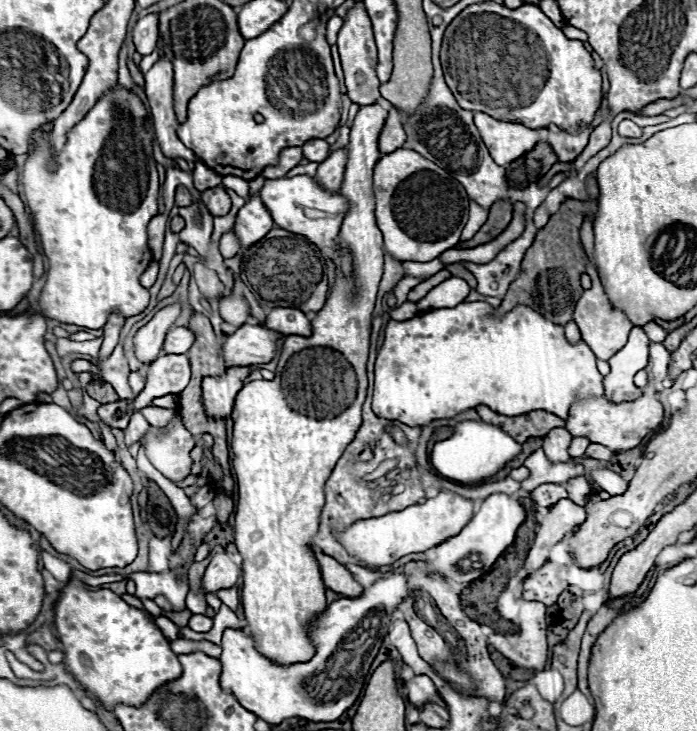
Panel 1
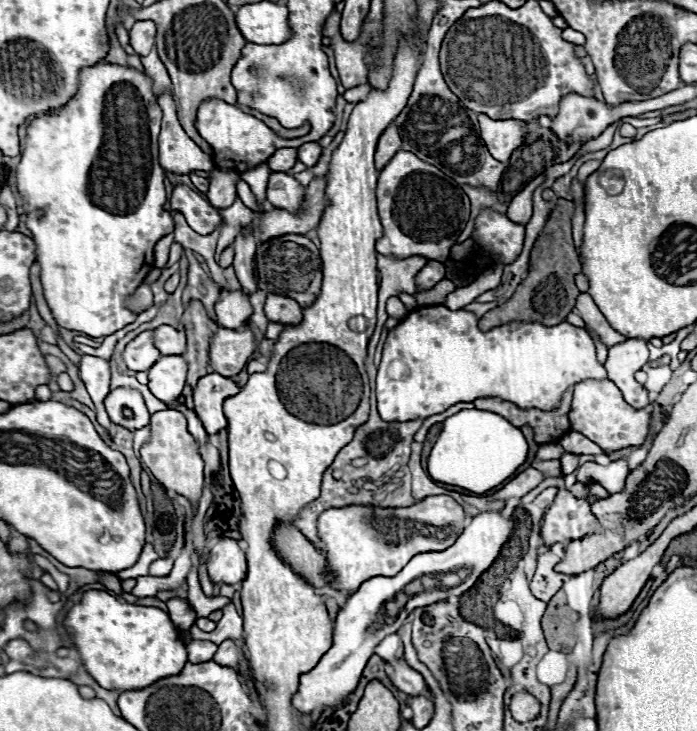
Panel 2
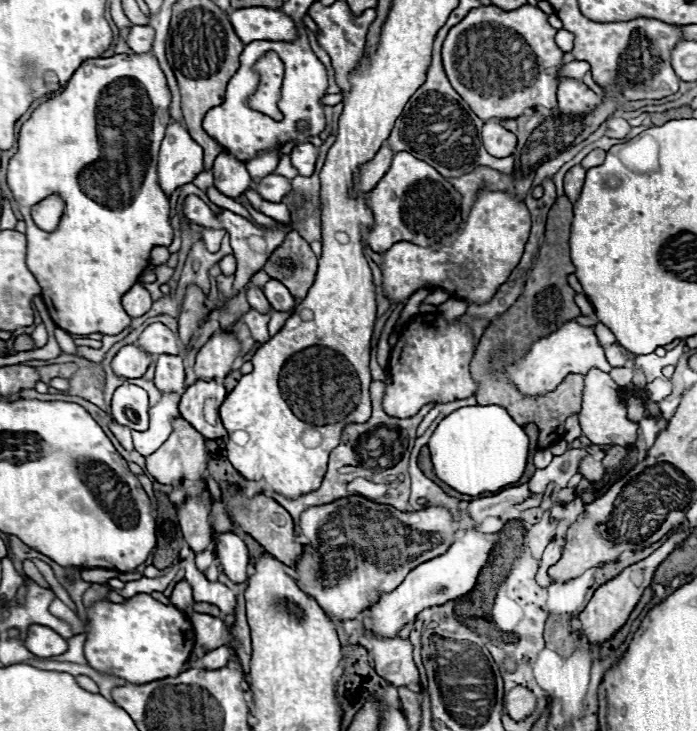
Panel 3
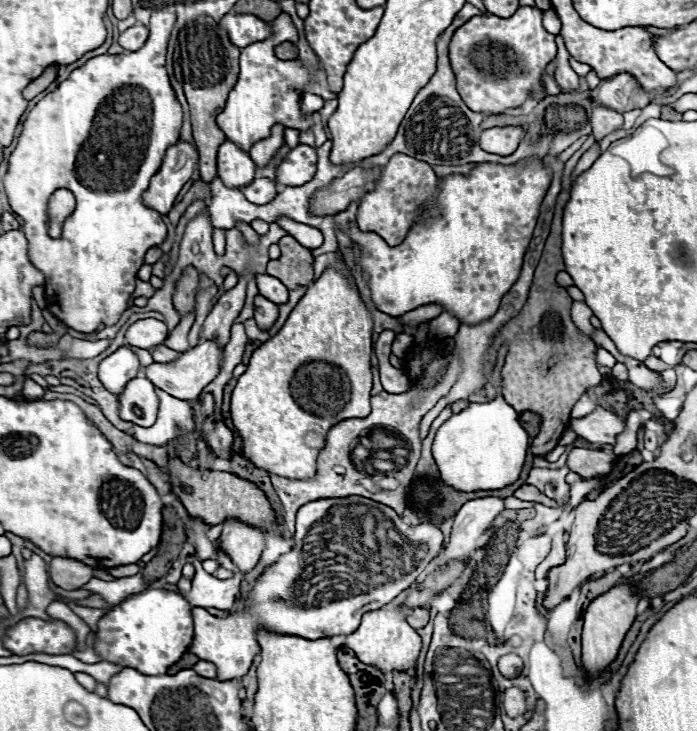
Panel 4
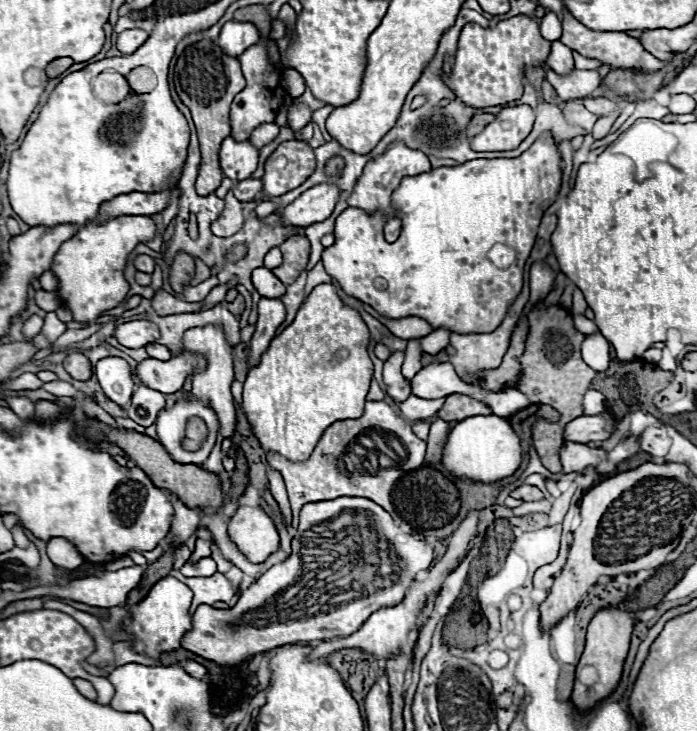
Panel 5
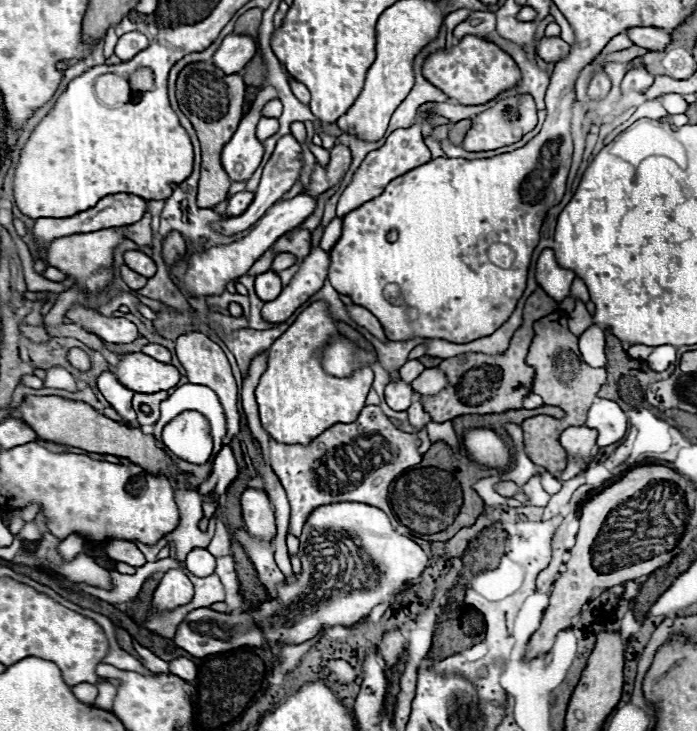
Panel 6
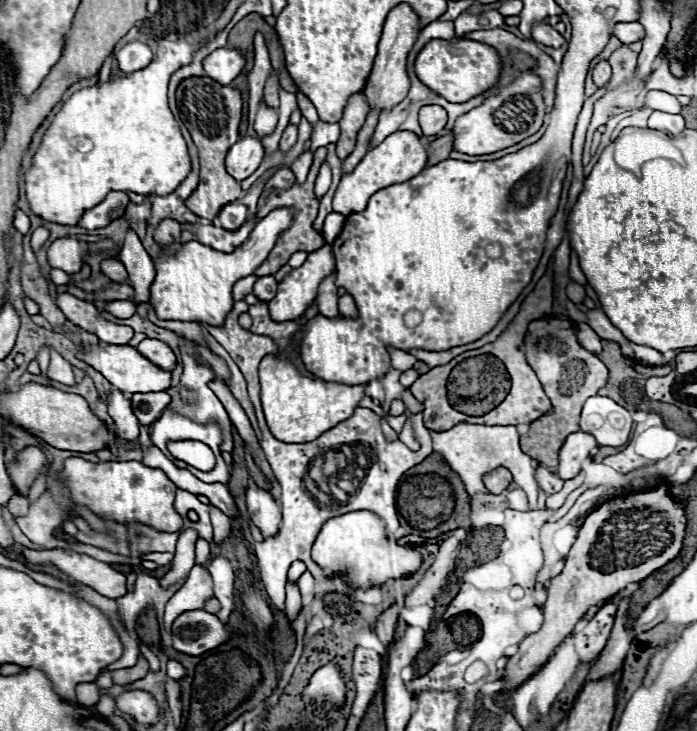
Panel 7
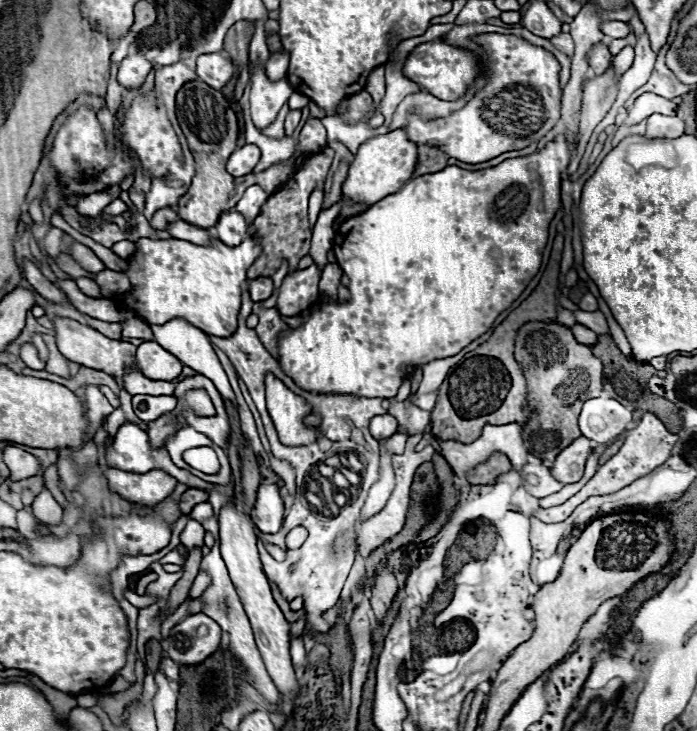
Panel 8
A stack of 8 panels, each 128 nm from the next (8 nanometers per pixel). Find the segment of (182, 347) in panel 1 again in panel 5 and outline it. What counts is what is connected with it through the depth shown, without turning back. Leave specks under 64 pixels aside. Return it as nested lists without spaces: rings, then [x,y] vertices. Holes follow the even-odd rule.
[[[134,320],[134,322],[126,322],[126,324],[116,326],[112,336],[126,348],[142,348],[144,344],[156,342],[160,332],[158,332],[156,324],[152,324],[152,322]]]

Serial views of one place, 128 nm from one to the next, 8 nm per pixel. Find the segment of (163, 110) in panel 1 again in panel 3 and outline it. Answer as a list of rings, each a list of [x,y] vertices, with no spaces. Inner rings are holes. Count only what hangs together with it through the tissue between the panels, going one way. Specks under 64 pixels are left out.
[[[170,122],[166,138],[160,146],[158,158],[158,182],[164,194],[170,198],[172,192],[184,184],[190,184],[202,168],[202,148],[190,138],[186,128],[178,122]]]

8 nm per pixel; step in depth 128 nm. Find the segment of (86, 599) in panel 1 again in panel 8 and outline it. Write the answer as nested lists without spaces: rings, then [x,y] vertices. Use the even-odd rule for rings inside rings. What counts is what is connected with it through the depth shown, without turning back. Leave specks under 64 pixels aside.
[[[188,520],[186,528],[180,534],[180,540],[182,540],[182,546],[186,550],[192,550],[194,546],[204,546],[204,528],[202,528],[202,524],[196,522],[196,520]]]

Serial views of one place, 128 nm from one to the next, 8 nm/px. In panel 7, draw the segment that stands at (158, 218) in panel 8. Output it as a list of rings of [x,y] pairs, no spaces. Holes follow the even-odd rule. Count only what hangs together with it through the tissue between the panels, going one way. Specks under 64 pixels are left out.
[[[164,218],[164,220],[156,226],[156,230],[154,230],[154,240],[156,240],[158,244],[166,246],[166,244],[176,242],[176,238],[180,236],[180,232],[182,232],[182,224],[180,224],[180,222],[176,222],[176,220],[172,220],[172,218]]]

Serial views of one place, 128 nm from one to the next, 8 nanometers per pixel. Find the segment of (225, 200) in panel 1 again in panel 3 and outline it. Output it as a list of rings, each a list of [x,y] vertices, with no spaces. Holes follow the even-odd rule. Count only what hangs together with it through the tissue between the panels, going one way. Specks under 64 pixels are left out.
[[[226,150],[216,156],[212,172],[214,172],[216,188],[224,196],[230,196],[230,198],[236,198],[236,196],[244,194],[252,184],[252,178],[250,178],[250,174],[246,170],[246,162],[234,158]]]

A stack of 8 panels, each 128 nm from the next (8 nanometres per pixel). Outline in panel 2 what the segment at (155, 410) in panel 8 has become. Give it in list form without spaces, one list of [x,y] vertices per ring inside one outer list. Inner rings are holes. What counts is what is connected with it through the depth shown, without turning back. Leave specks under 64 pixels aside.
[[[116,388],[112,390],[106,400],[108,416],[114,424],[120,424],[128,430],[138,430],[150,424],[150,412],[144,404],[144,398],[134,388]]]

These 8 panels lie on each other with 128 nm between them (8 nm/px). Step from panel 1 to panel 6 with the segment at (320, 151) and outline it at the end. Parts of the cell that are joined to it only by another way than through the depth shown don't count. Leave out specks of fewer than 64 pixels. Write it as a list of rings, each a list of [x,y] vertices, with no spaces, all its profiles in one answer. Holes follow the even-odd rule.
[[[286,134],[286,136],[282,136],[282,138],[278,140],[276,150],[274,150],[270,162],[268,162],[266,168],[264,168],[262,180],[260,180],[260,184],[258,184],[258,190],[256,190],[254,200],[252,200],[252,204],[248,206],[248,210],[246,210],[242,216],[238,216],[238,218],[228,218],[228,220],[222,220],[220,224],[212,224],[212,230],[218,232],[218,234],[222,234],[222,236],[234,236],[234,234],[240,234],[240,232],[248,230],[254,222],[260,220],[260,216],[264,216],[264,212],[266,212],[272,204],[276,204],[276,202],[294,186],[294,182],[296,182],[298,176],[300,176],[300,168],[302,168],[302,162],[300,162],[300,144],[298,144],[298,140],[296,140],[292,134]]]

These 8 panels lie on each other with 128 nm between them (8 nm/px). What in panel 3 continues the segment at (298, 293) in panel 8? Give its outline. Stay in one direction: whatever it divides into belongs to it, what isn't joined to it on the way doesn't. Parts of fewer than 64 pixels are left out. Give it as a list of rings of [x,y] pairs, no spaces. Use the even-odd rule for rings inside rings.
[[[248,288],[246,296],[248,296],[250,306],[252,306],[254,310],[258,310],[260,314],[266,314],[266,312],[270,312],[270,310],[272,310],[270,302],[266,300],[266,296],[264,296],[264,292],[262,292],[260,288]]]

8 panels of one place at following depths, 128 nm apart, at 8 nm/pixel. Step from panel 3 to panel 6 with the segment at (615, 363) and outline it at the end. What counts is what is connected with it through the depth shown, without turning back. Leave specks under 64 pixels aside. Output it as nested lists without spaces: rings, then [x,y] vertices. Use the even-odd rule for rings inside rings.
[[[590,326],[580,334],[580,352],[584,360],[594,368],[606,366],[604,356],[604,332],[598,326]]]

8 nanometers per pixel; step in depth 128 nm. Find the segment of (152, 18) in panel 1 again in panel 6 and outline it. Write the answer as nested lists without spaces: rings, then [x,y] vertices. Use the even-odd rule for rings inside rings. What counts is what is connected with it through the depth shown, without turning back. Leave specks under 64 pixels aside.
[[[128,32],[124,36],[118,38],[118,44],[116,44],[116,56],[122,60],[122,62],[128,62],[132,60],[132,56],[136,56],[138,52],[142,52],[144,48],[148,48],[148,38],[140,32]]]

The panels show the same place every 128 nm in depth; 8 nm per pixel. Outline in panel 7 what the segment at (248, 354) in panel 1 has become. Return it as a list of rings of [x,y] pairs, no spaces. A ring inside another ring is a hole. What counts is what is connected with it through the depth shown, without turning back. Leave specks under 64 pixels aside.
[[[80,342],[80,352],[76,352],[76,358],[90,364],[92,368],[96,368],[108,382],[112,382],[120,392],[162,392],[166,388],[170,388],[170,372],[160,370],[158,366],[154,366],[152,362],[148,362],[144,356],[140,356],[136,352],[136,348],[124,344],[124,346],[116,346],[116,344],[84,344]]]

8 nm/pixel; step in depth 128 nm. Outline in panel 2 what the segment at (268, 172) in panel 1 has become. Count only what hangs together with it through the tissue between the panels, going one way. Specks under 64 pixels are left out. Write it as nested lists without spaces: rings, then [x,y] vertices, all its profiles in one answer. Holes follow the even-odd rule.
[[[280,148],[268,158],[272,172],[286,172],[296,164],[296,148]]]

